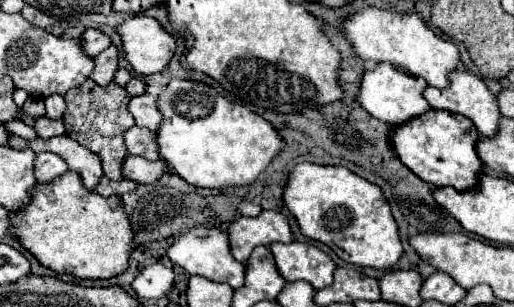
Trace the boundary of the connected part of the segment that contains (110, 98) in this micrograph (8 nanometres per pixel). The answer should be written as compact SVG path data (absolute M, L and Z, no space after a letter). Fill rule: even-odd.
M86 79L82 83L82 87L78 89L70 89L66 95L66 111L64 111L64 125L66 125L66 133L76 139L82 147L94 151L100 155L102 165L104 165L104 173L108 179L122 179L122 165L124 159L128 155L126 145L124 145L124 133L134 127L134 117L128 111L128 103L132 99L132 95L116 85L114 81L108 83L106 87L100 87L96 83L92 83L92 79Z

